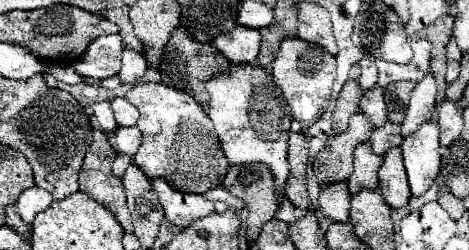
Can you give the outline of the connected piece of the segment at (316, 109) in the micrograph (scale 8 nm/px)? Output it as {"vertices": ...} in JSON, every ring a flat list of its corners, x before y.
{"vertices":[[285,39,277,51,275,61,271,63,271,75,287,105,291,107,291,117,301,123,305,133,329,107,331,85,335,81,335,57,319,45,311,45,301,39]]}

